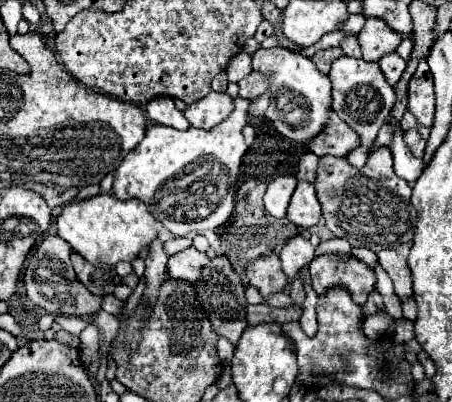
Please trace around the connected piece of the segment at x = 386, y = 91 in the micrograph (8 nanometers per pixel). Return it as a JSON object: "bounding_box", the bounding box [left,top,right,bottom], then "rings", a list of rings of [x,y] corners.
{"bounding_box":[329,56,395,144],"rings":[[[341,56],[333,62],[329,78],[331,78],[331,84],[333,84],[333,92],[331,92],[333,104],[331,104],[331,108],[339,114],[339,118],[349,128],[353,128],[359,134],[363,144],[365,142],[373,144],[379,128],[387,122],[389,110],[395,104],[395,90],[383,78],[379,64],[377,62],[367,62],[363,58]]]}

